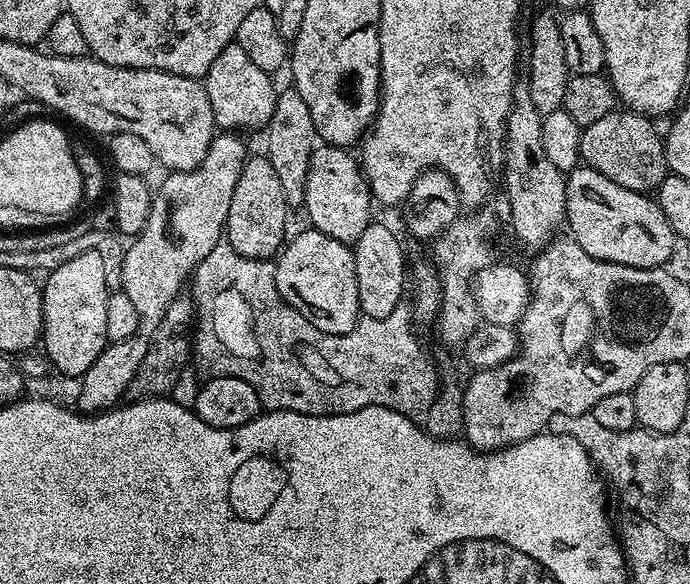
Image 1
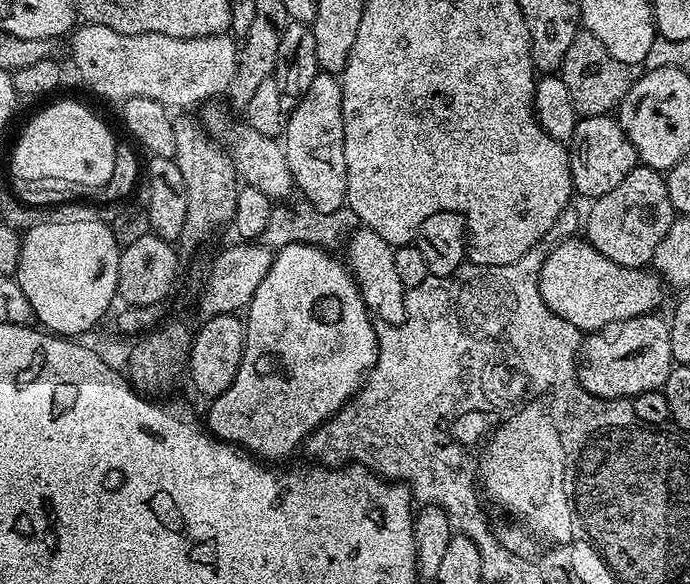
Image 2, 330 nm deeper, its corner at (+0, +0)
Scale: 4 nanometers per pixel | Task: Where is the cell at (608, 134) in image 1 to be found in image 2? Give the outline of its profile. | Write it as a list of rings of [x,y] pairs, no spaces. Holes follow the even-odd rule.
[[[582,116],[577,119],[574,134],[567,145],[572,191],[577,197],[595,198],[610,194],[626,174],[638,166],[636,151],[630,138],[622,130],[619,119],[607,116]]]

